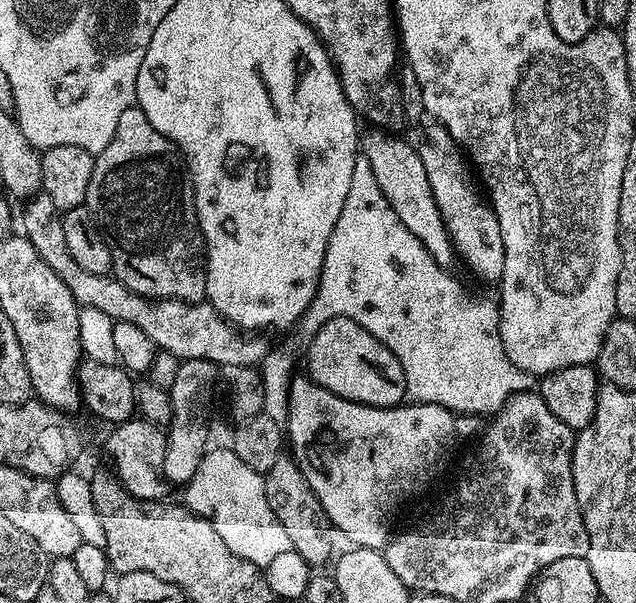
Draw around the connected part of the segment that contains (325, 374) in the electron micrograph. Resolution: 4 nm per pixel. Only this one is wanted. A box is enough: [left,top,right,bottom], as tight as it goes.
[307,321,405,409]

